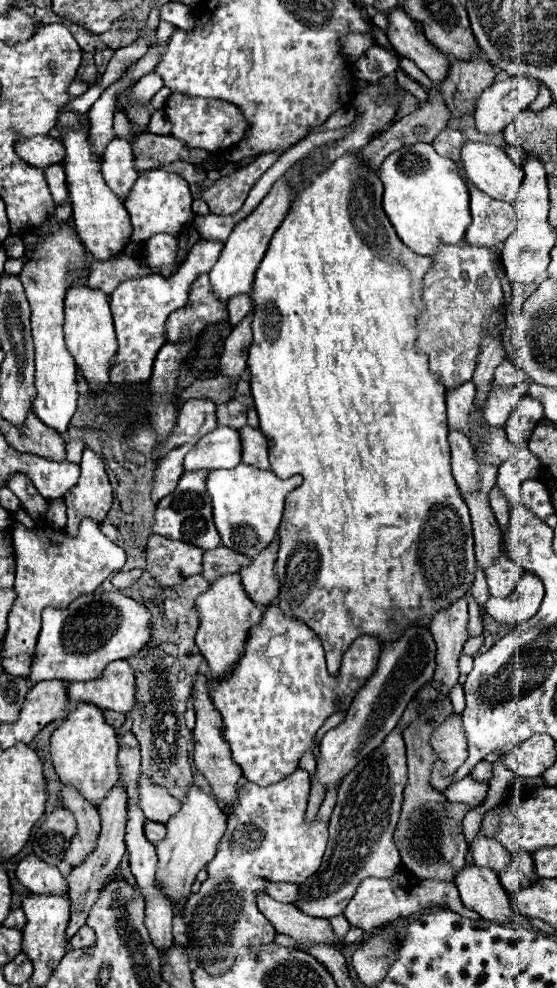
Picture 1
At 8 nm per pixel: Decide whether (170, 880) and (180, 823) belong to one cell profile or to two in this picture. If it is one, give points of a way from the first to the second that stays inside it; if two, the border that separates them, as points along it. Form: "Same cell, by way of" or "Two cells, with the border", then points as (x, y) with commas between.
Same cell, by way of (173, 877)

